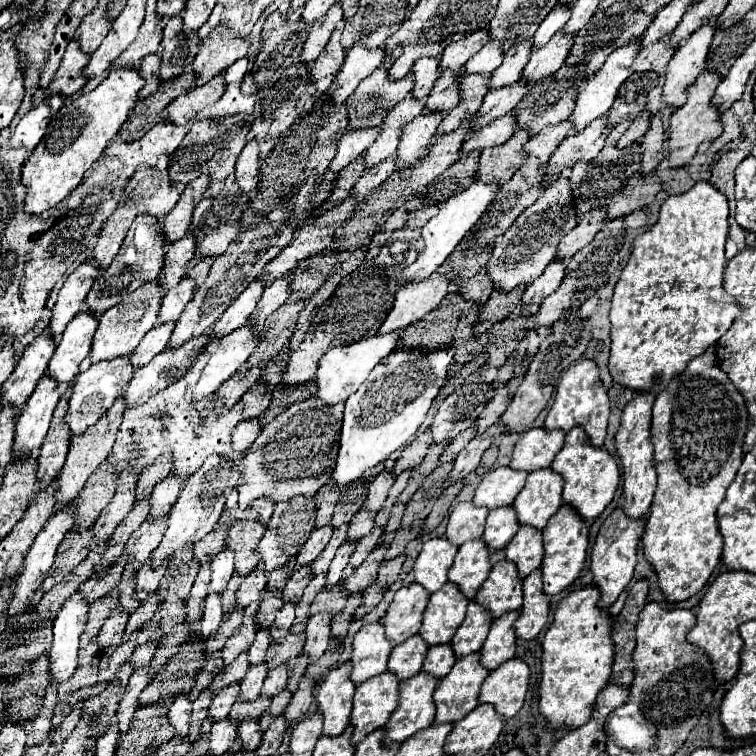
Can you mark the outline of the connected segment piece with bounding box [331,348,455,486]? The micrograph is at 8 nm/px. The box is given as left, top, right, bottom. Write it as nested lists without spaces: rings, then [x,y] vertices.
[[[395,350],[383,358],[361,384],[361,388],[347,400],[345,418],[341,428],[341,448],[337,466],[331,476],[333,482],[345,486],[363,476],[367,468],[377,466],[395,450],[409,444],[417,434],[425,416],[447,380],[449,366],[453,364],[455,350]]]

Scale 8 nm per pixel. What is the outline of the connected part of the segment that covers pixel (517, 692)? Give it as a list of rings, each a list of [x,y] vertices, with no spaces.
[[[511,658],[485,678],[479,692],[479,702],[493,704],[497,714],[501,714],[503,718],[511,718],[521,710],[527,686],[529,666],[519,658]]]

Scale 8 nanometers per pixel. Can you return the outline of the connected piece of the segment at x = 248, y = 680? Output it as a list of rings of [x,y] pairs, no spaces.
[[[259,664],[259,666],[251,666],[241,682],[241,694],[239,698],[245,698],[245,700],[255,700],[259,694],[261,694],[261,686],[263,686],[263,680],[267,676],[267,664]]]

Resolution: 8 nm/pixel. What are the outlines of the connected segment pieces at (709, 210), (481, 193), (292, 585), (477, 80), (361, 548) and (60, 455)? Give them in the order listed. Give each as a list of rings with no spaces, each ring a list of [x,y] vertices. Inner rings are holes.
[[[697,182],[685,194],[669,196],[669,200],[661,206],[657,224],[635,238],[631,258],[615,286],[609,312],[609,372],[619,386],[635,392],[651,392],[653,396],[661,394],[669,386],[669,380],[685,372],[689,360],[701,356],[709,346],[715,346],[739,316],[737,304],[723,292],[723,270],[727,266],[727,218],[727,198],[709,182]]]
[[[473,182],[467,190],[455,194],[447,202],[443,202],[439,206],[439,214],[433,216],[421,230],[423,240],[425,240],[425,250],[417,256],[417,260],[411,266],[405,266],[399,272],[399,276],[407,278],[409,282],[419,282],[419,280],[429,278],[451,256],[451,252],[457,248],[457,244],[463,240],[463,236],[475,226],[475,222],[485,214],[485,210],[493,202],[499,188],[501,186],[497,182]]]
[[[311,566],[297,568],[297,570],[291,574],[287,586],[283,588],[283,600],[285,600],[285,602],[289,602],[289,600],[297,602],[297,600],[303,596],[305,586],[311,582],[311,572],[309,572],[309,568],[311,568]]]
[[[469,74],[461,80],[461,102],[445,116],[445,120],[439,126],[439,134],[453,132],[463,120],[473,118],[477,114],[481,100],[489,92],[489,80],[491,74]]]
[[[373,528],[367,536],[363,536],[363,538],[357,542],[357,548],[355,548],[355,552],[353,552],[353,556],[351,556],[351,562],[349,562],[351,568],[359,568],[359,566],[363,564],[363,560],[369,556],[369,552],[379,544],[379,538],[381,538],[383,532],[385,532],[383,528]]]
[[[73,382],[69,384],[69,388],[65,390],[65,394],[61,396],[57,410],[53,414],[49,432],[45,436],[45,442],[41,446],[41,454],[37,458],[39,470],[37,470],[37,478],[39,484],[37,488],[47,488],[51,484],[51,480],[55,480],[55,476],[59,474],[59,470],[65,464],[65,456],[69,452],[69,440],[71,440],[71,430],[65,424],[65,412],[69,408],[69,396],[73,390]]]

